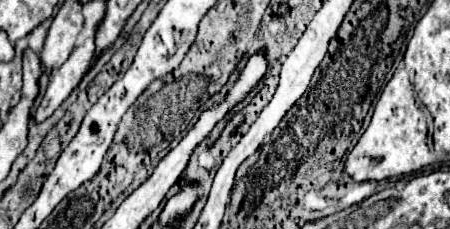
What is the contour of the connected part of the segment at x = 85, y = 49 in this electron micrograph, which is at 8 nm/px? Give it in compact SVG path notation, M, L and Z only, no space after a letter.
M87 38L73 50L69 60L51 74L47 92L33 116L35 124L41 124L43 120L47 120L63 104L63 100L71 94L71 90L81 82L81 78L91 68L93 56L95 56L95 42L93 38Z

